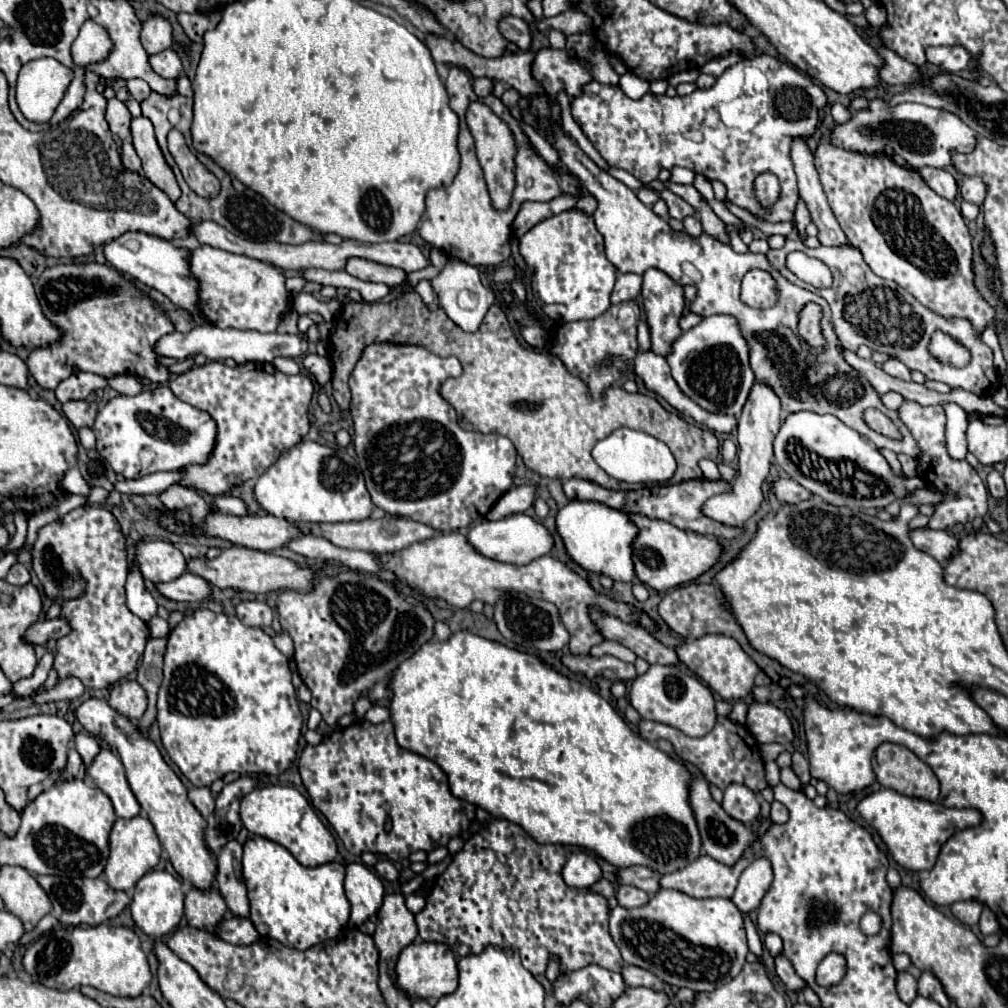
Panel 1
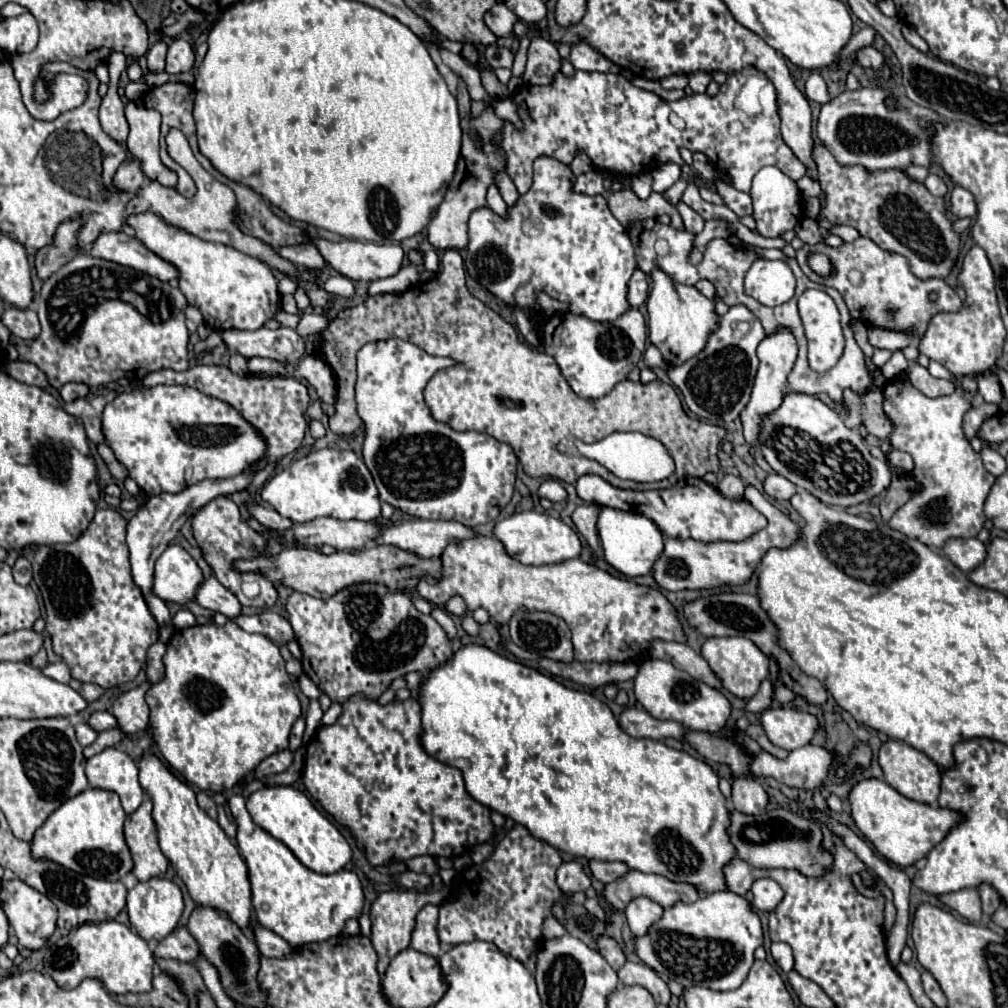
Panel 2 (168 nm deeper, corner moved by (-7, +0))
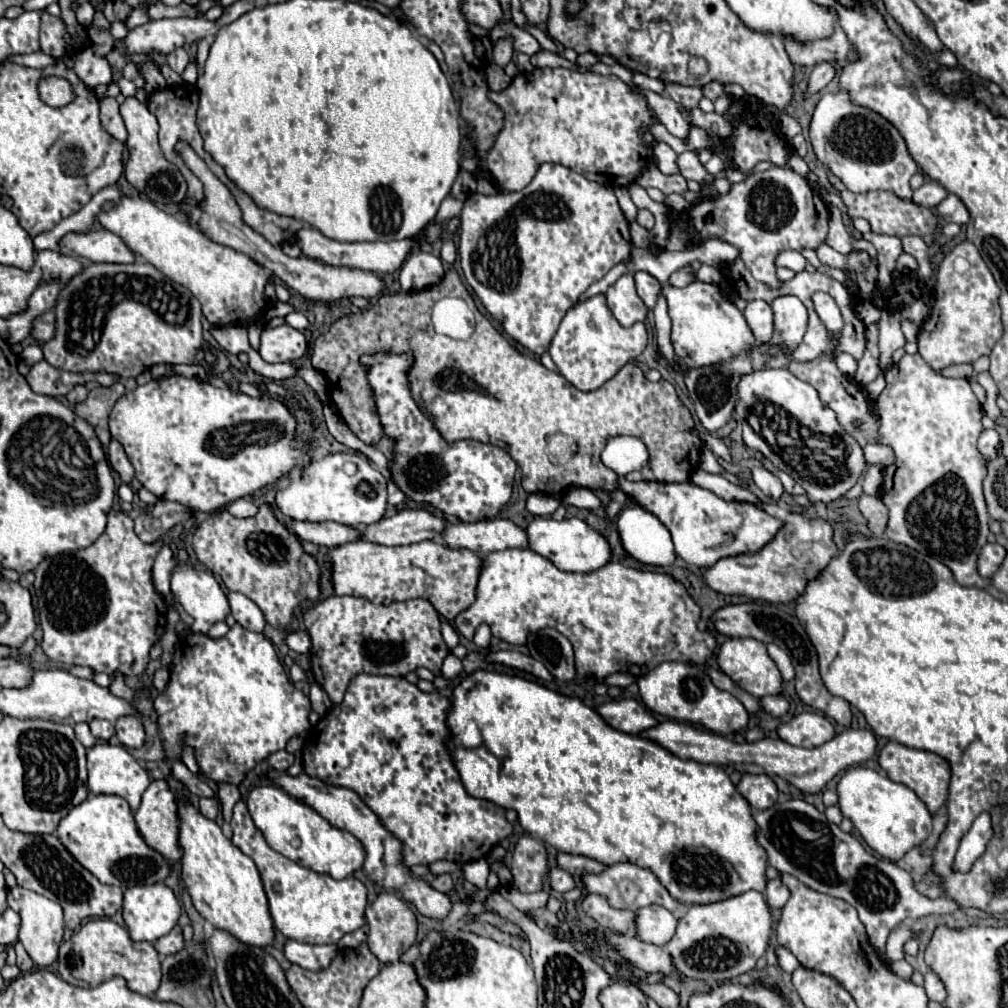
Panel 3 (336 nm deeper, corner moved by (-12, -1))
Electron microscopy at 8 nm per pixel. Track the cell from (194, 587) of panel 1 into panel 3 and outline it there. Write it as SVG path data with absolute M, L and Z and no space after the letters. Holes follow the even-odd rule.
M227 593L227 601L231 607L231 615L239 625L243 625L249 631L263 631L265 617L249 597L241 593Z

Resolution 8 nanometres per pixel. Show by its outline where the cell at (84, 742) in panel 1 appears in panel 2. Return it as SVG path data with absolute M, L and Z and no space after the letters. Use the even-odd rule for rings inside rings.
M76 722L74 724L74 730L76 730L76 738L78 738L78 742L80 742L80 746L90 746L94 740L96 740L96 732L88 726L88 724L84 724L84 722Z

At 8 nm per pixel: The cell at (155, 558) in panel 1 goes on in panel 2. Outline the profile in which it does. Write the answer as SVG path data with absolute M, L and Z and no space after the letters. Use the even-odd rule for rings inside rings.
M170 544L156 560L152 590L164 602L174 602L180 606L194 602L196 590L202 582L202 570L182 546Z

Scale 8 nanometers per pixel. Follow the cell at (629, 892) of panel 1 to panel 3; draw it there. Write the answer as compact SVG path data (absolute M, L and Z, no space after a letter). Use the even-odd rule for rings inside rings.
M649 905L635 913L635 927L637 937L641 941L653 945L665 945L675 935L677 919L671 911L663 909L661 905Z

